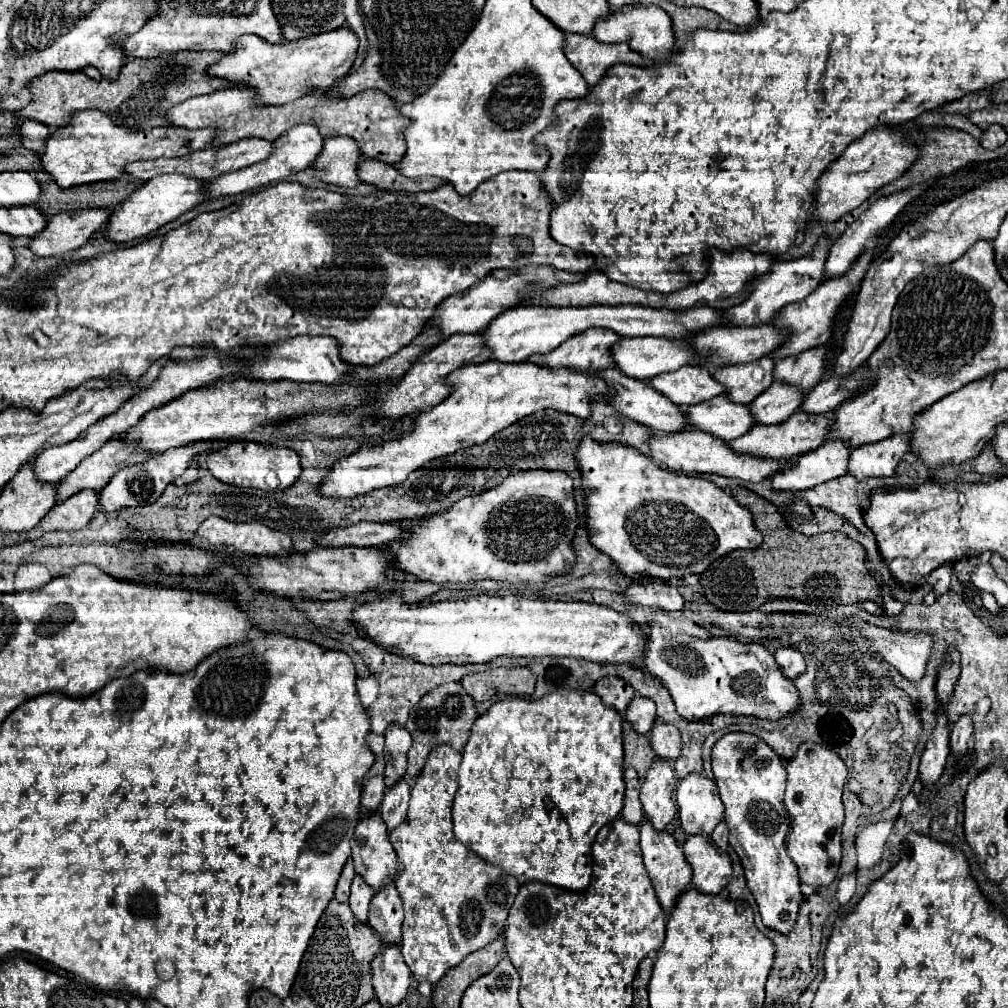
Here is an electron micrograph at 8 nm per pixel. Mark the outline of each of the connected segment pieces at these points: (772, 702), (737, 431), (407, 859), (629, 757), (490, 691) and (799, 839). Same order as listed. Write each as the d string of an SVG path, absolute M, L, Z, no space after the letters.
M661 613L653 615L645 623L645 665L653 677L659 677L661 683L669 689L677 713L687 721L697 721L711 717L715 713L731 715L755 715L763 719L781 719L787 713L795 711L799 705L799 693L791 679L783 677L781 669L775 665L773 653L769 653L759 643L741 643L733 637L711 637L703 627L687 619L683 613Z
M715 397L701 405L687 407L687 417L693 427L711 433L723 441L737 439L749 431L757 421L749 405L733 403L727 397Z
M451 745L435 747L411 787L405 821L389 833L389 841L403 867L395 883L405 907L401 953L413 977L431 985L469 953L483 949L505 931L509 909L519 891L513 875L483 861L453 835L451 805L457 791L459 763L461 751Z
M623 723L623 745L625 745L625 767L633 767L639 779L643 779L647 769L655 761L649 737L633 733L629 723Z
M527 667L489 669L483 673L469 673L461 685L475 701L489 701L497 693L525 697L535 691L535 675Z
M807 741L797 753L785 761L787 791L785 807L791 817L791 829L785 839L787 855L799 869L799 879L805 885L821 887L835 881L841 861L841 827L843 827L843 785L847 779L845 761L831 749Z

